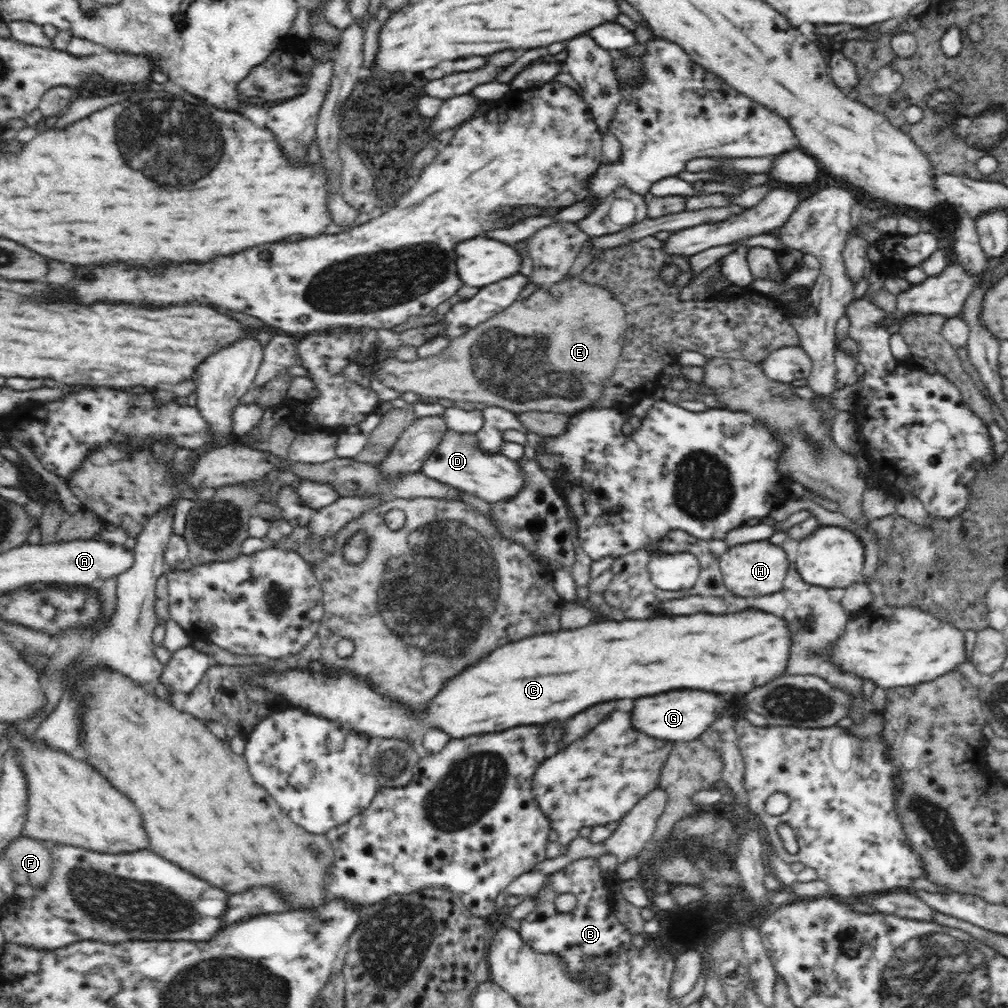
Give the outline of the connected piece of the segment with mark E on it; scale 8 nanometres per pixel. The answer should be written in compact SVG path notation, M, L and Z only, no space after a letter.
M567 275L556 284L542 286L536 289L528 298L521 297L508 308L504 308L502 312L498 312L496 316L492 316L488 320L481 322L478 326L471 328L462 336L451 339L450 345L444 351L430 357L421 357L415 361L400 361L392 356L388 359L378 360L370 367L375 369L375 375L384 386L392 388L398 392L415 392L422 396L430 398L448 398L456 404L484 402L487 406L498 406L513 412L514 415L522 414L522 412L554 412L560 414L572 414L582 411L586 406L590 406L592 402L600 398L601 392L604 392L604 384L608 382L613 371L617 367L620 359L620 352L626 344L626 331L628 330L627 313L623 304L606 288L602 288L598 284L588 284L581 279L581 275L571 277Z

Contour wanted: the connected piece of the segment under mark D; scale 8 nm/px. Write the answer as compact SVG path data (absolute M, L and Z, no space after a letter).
M446 430L440 444L424 460L420 472L450 487L473 494L486 502L506 502L524 488L524 475L516 461L495 452L482 452L475 434Z

